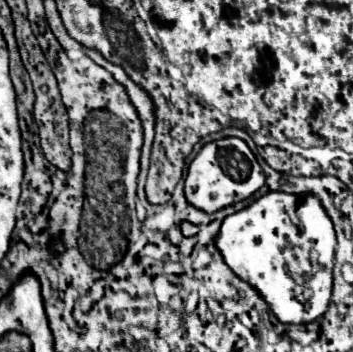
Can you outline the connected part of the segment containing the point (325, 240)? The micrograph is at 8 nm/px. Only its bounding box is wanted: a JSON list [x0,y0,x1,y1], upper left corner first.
[214,192,336,324]

